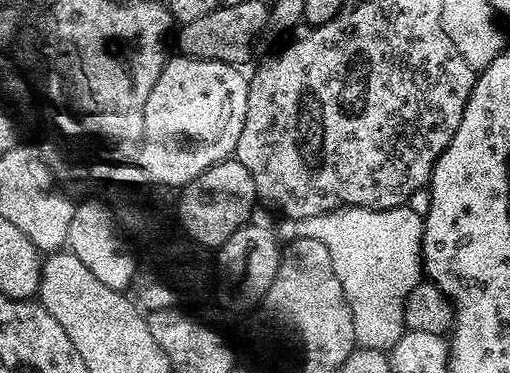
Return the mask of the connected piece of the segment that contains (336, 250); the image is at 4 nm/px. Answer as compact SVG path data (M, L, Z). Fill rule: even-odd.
M408 204L396 206L390 210L368 210L367 208L359 208L358 206L347 206L343 210L338 210L332 214L321 214L315 220L315 236L327 248L327 252L331 252L331 264L335 268L335 276L339 276L339 284L343 284L343 292L349 301L349 307L353 313L353 323L355 324L355 336L357 337L356 345L367 349L379 349L388 351L405 333L407 327L405 325L405 301L409 293L412 292L417 283L423 278L423 263L421 260L421 237L425 231L425 223L422 215L416 214Z

